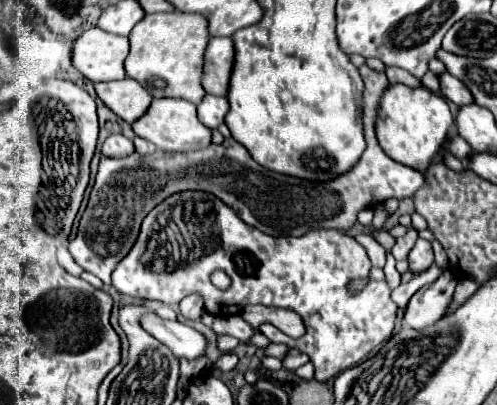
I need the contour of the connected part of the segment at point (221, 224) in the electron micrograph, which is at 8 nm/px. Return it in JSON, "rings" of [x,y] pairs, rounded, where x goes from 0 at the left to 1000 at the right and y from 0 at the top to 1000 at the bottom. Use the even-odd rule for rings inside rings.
{"rings":[[[360,474],[360,479],[348,479],[340,484],[336,494],[328,494],[320,509],[312,509],[300,533],[288,543],[284,553],[284,573],[280,573],[280,588],[272,598],[272,607],[264,612],[264,622],[235,652],[231,672],[227,672],[227,706],[235,711],[235,721],[243,726],[256,726],[256,731],[272,731],[272,736],[300,736],[300,741],[320,741],[328,751],[340,751],[340,756],[352,756],[364,746],[364,736],[380,731],[380,726],[404,726],[408,731],[408,746],[412,746],[412,765],[429,780],[465,780],[465,775],[481,775],[489,756],[497,751],[529,751],[529,756],[545,756],[545,760],[577,760],[577,765],[590,765],[606,780],[610,800],[614,800],[614,830],[606,835],[581,835],[577,825],[569,825],[561,810],[553,810],[549,800],[525,800],[525,825],[533,825],[545,844],[557,844],[557,849],[577,849],[577,854],[590,854],[598,864],[606,864],[610,874],[622,879],[622,889],[630,894],[634,904],[634,938],[638,943],[658,943],[666,933],[674,933],[678,923],[686,923],[690,914],[698,909],[710,909],[738,889],[751,869],[751,864],[763,864],[767,854],[779,847],[779,840],[787,835],[791,825],[791,810],[795,810],[795,780],[799,780],[799,751],[787,741],[787,716],[775,696],[759,696],[759,691],[742,691],[738,706],[726,716],[726,721],[706,721],[702,716],[702,691],[714,691],[714,686],[742,686],[742,672],[746,672],[746,642],[734,622],[734,612],[706,583],[682,573],[682,568],[626,568],[602,588],[594,583],[541,583],[541,578],[529,578],[525,568],[493,553],[461,509],[453,509],[441,489],[433,489],[429,479],[416,479],[416,474]],[[429,667],[453,667],[461,677],[461,686],[469,691],[465,711],[457,716],[437,716],[421,681]]]}

